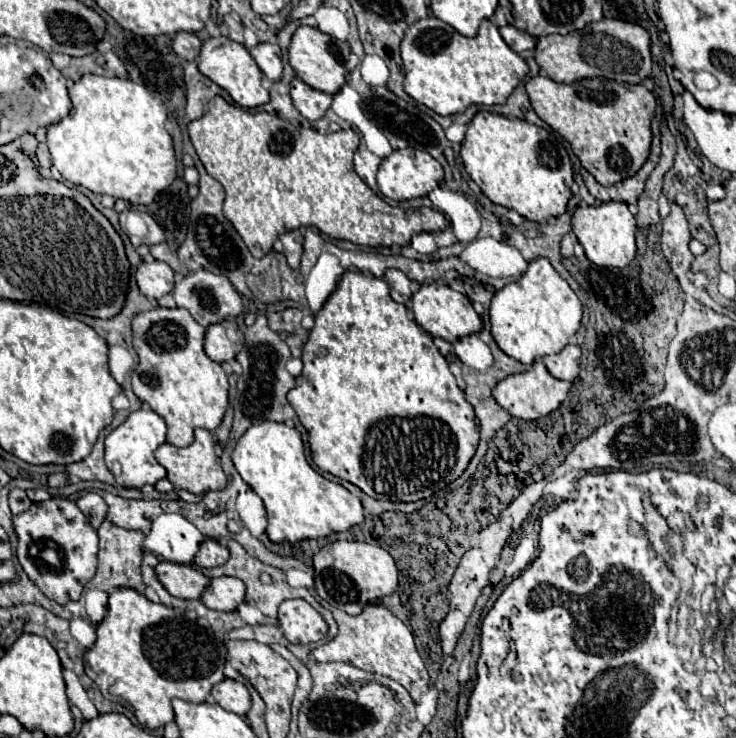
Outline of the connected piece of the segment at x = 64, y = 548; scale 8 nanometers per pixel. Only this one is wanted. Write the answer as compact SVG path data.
M52 497L48 501L32 503L28 511L14 515L12 523L18 537L16 557L30 581L34 581L34 585L48 599L60 605L78 601L84 585L96 571L98 535L86 523L86 517L76 507L76 503L64 497Z

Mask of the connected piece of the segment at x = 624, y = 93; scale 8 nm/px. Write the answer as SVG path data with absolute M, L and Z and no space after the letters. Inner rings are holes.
M538 75L526 81L526 93L530 97L536 115L570 143L582 167L588 173L592 173L600 185L614 185L626 177L632 177L646 163L650 153L650 141L652 141L650 123L654 119L656 99L644 85L616 83L600 77L580 79L576 83L556 83L550 77Z

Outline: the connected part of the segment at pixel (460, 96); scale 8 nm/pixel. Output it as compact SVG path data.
M424 17L408 27L402 39L402 61L404 61L404 91L416 99L418 103L426 105L428 109L436 111L438 115L456 115L464 113L468 105L502 105L506 103L512 89L526 77L528 65L526 61L514 53L498 33L498 27L492 21L482 21L476 37L464 37L448 23L436 17Z

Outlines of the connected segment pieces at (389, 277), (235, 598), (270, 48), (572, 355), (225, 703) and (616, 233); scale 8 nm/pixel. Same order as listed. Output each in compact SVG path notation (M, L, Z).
M388 269L386 275L384 275L384 279L390 285L392 299L396 303L408 305L410 303L410 297L412 297L412 293L410 293L410 279L402 271L398 271L398 269Z
M214 577L200 601L214 611L234 611L244 601L244 583L236 577Z
M258 43L256 47L248 49L262 73L270 81L278 81L282 75L282 53L276 43Z
M570 343L560 353L544 357L544 365L556 379L574 381L580 367L580 355L582 355L580 347L576 343Z
M222 679L212 687L212 697L214 701L224 707L226 711L232 711L240 717L244 717L250 709L250 693L246 685L234 679Z
M608 201L602 205L578 207L572 221L572 231L586 251L586 257L598 267L626 267L636 255L636 219L626 203Z

